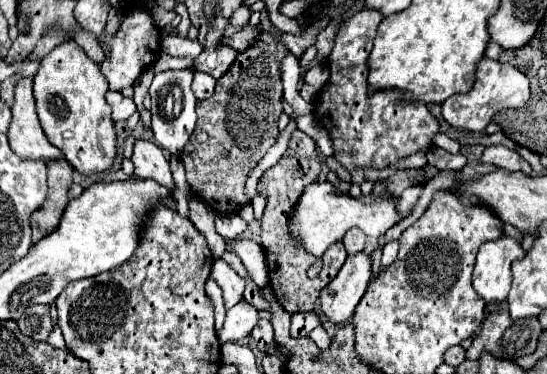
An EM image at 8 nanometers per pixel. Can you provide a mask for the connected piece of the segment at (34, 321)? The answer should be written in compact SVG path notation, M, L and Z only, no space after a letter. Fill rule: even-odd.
M32 305L18 319L18 327L24 335L36 341L46 341L52 331L50 305Z

